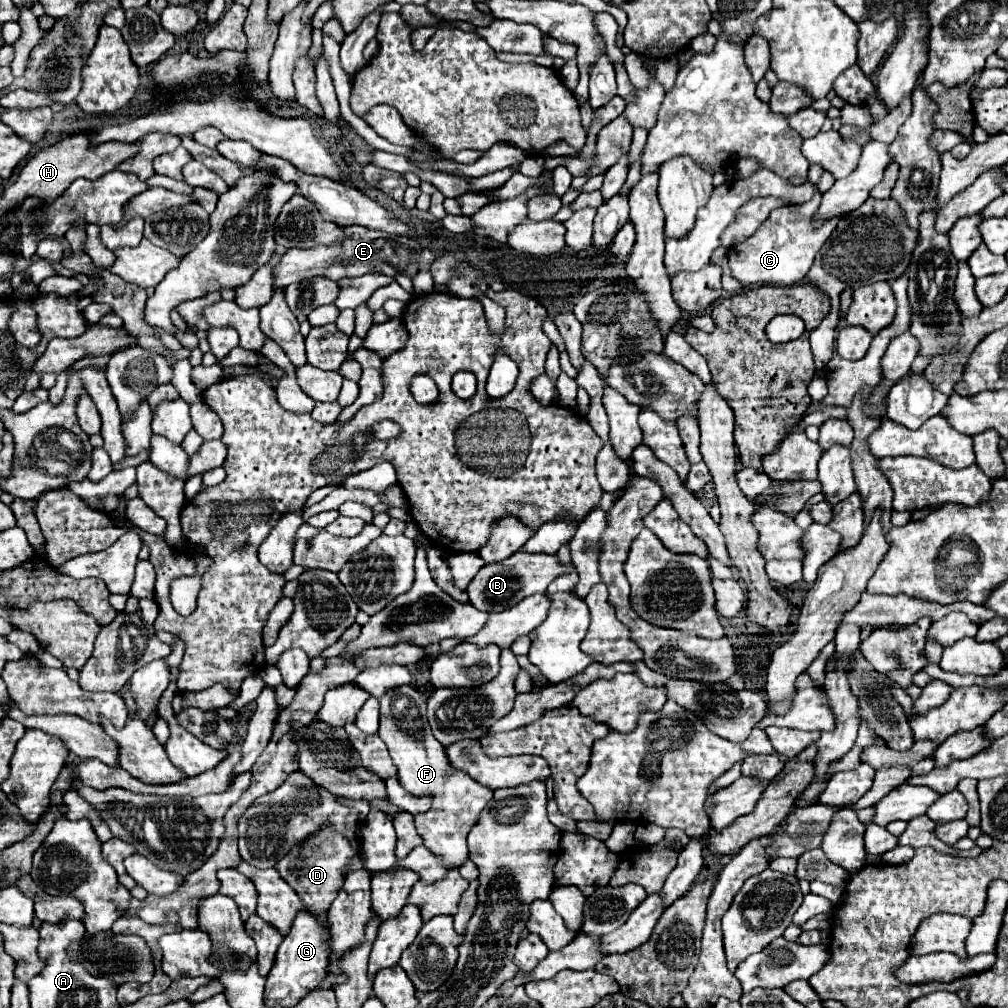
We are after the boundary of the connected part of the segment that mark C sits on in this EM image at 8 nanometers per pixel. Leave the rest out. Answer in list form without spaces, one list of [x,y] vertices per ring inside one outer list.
[[[816,193],[810,201],[802,205],[774,209],[770,217],[760,225],[760,229],[746,241],[728,249],[728,265],[732,277],[742,283],[742,287],[752,285],[794,285],[800,283],[814,263],[814,255],[826,243],[830,233],[836,229],[840,219],[830,219],[822,227],[812,227],[814,213],[818,211],[822,193]]]

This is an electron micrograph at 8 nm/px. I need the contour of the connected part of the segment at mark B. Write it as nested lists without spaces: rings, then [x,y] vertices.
[[[518,551],[512,557],[484,565],[476,577],[468,585],[470,603],[478,607],[480,611],[492,613],[492,611],[506,611],[506,607],[514,607],[514,603],[520,603],[524,597],[530,597],[534,593],[546,593],[546,587],[562,573],[562,563],[558,563],[556,555],[546,553],[526,553]]]

